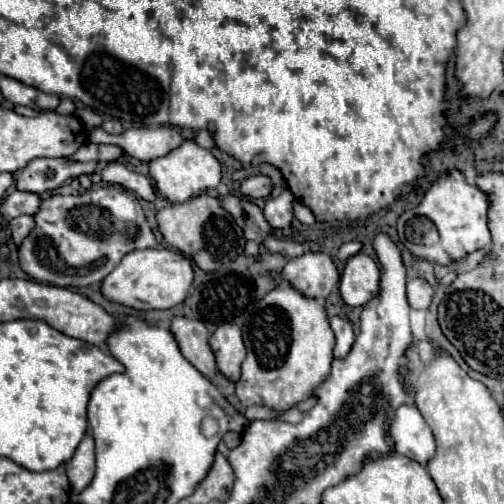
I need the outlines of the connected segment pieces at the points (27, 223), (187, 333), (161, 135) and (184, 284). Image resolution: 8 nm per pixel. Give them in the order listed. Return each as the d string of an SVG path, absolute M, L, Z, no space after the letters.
M17 216L9 222L9 228L11 228L11 236L13 236L13 242L19 244L29 232L31 232L31 226L35 226L33 222L33 216Z
M183 316L173 318L171 332L175 334L175 340L179 342L179 348L183 356L207 378L213 378L217 372L215 356L209 346L209 332L203 322L189 320Z
M171 126L131 128L119 136L107 134L103 128L93 128L89 132L89 140L95 144L115 144L123 148L125 154L143 162L151 162L167 154L167 150L173 150L175 146L179 146L179 142L183 142L183 136Z
M151 248L151 250L135 250L123 258L123 262L103 280L101 292L107 300L131 306L135 310L151 310L151 308L173 308L181 304L193 282L193 264L191 258L185 258L177 250L167 248Z

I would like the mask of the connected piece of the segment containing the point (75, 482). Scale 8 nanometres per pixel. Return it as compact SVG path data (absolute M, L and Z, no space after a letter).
M87 432L77 446L73 458L67 462L67 476L71 478L73 492L83 490L95 476L95 444L93 436Z

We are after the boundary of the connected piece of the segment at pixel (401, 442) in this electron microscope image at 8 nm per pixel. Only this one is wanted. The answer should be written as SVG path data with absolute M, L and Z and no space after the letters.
M399 406L389 424L389 436L393 440L393 450L419 464L427 462L435 454L435 438L425 418L415 410L415 406Z

